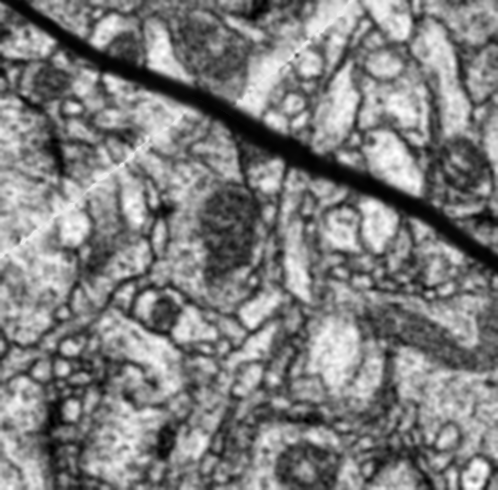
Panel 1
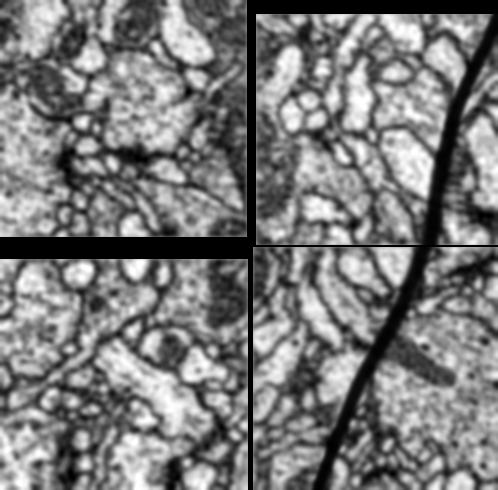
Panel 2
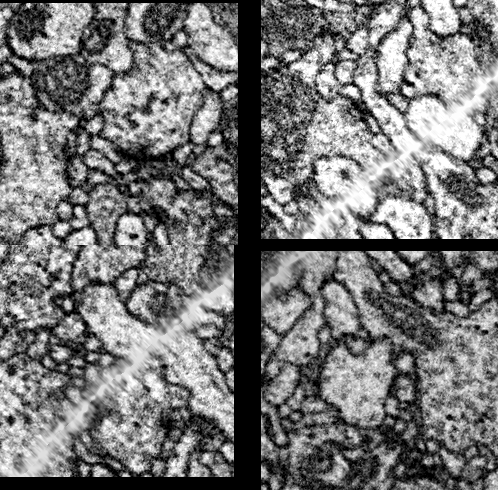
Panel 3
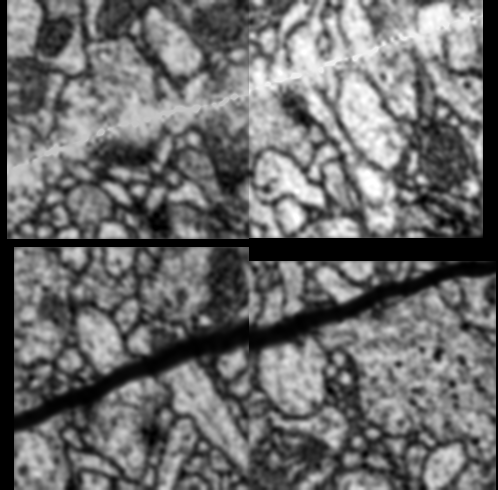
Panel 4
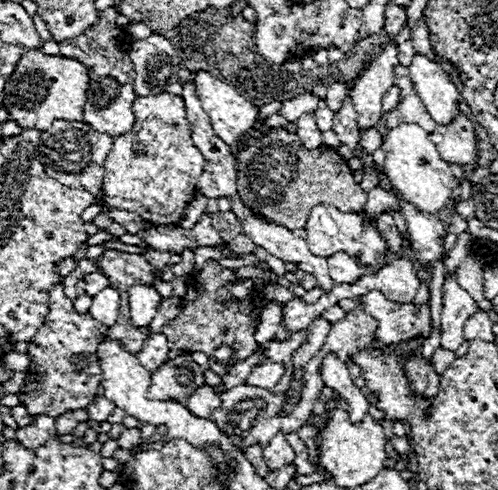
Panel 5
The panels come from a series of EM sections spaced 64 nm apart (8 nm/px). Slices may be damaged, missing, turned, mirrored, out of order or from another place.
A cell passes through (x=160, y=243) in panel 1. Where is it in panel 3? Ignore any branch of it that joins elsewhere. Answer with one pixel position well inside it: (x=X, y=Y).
(x=161, y=236)

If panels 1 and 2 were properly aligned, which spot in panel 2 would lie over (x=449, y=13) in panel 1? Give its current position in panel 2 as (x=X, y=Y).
(x=460, y=25)

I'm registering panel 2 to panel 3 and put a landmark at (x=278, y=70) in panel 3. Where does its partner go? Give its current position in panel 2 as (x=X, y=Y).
(x=233, y=79)

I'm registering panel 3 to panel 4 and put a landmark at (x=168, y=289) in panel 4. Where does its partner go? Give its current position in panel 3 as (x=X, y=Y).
(x=170, y=252)

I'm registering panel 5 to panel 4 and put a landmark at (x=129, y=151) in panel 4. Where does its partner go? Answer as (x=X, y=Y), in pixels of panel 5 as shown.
(x=160, y=214)

